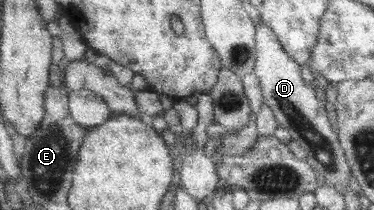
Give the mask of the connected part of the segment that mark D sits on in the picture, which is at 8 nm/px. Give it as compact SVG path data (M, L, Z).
M260 20L257 26L257 62L256 76L260 78L260 86L265 104L274 111L276 120L287 128L294 141L306 150L306 161L318 171L324 183L333 185L340 191L348 189L353 177L345 149L328 118L328 112L322 100L318 100L314 85L305 82L302 76L302 65L288 55L282 42L272 27Z

